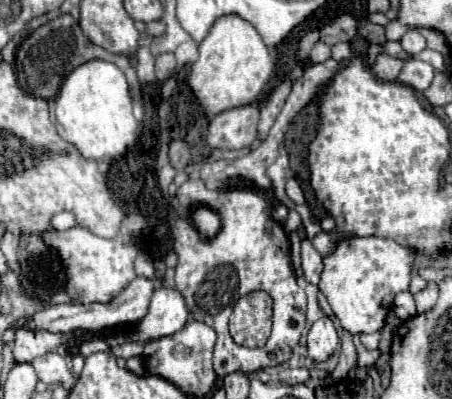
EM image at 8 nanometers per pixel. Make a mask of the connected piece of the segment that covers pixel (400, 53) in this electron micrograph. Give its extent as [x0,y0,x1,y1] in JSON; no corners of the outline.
[382,42,412,60]

